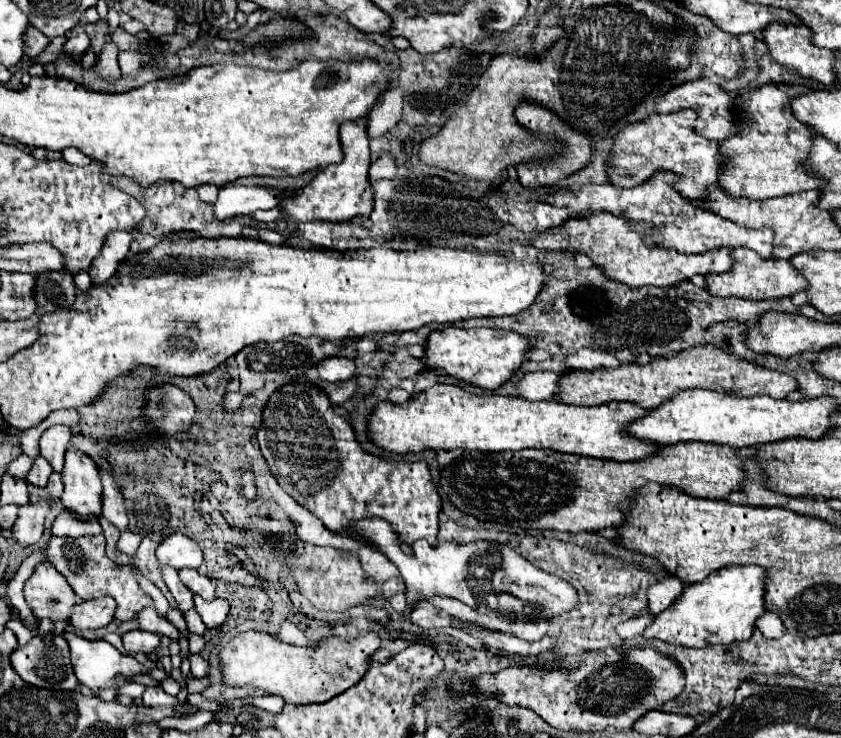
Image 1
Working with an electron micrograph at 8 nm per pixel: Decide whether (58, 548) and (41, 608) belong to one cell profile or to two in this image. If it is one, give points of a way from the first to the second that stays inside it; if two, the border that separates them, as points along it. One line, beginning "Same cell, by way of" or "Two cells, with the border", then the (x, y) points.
Two cells, with the border (47, 561), (57, 569), (57, 572), (60, 572), (65, 577), (67, 584), (71, 586), (79, 600)

